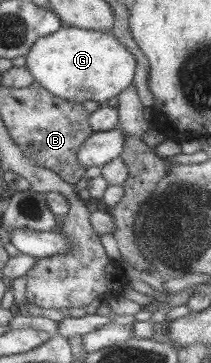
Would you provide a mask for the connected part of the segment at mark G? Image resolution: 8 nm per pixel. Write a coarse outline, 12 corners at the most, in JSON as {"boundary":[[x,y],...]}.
{"boundary":[[65,25],[25,56],[57,97],[103,104],[134,81],[113,31]]}

